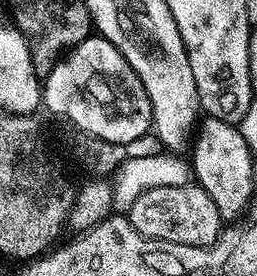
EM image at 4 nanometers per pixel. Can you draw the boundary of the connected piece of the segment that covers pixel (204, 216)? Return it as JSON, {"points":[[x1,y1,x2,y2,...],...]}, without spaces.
{"points":[[198,183,177,187,153,187,153,191,145,191,129,210,129,220,137,232,149,239,193,247,212,245,225,225,219,218,213,199,209,199,209,195]]}

